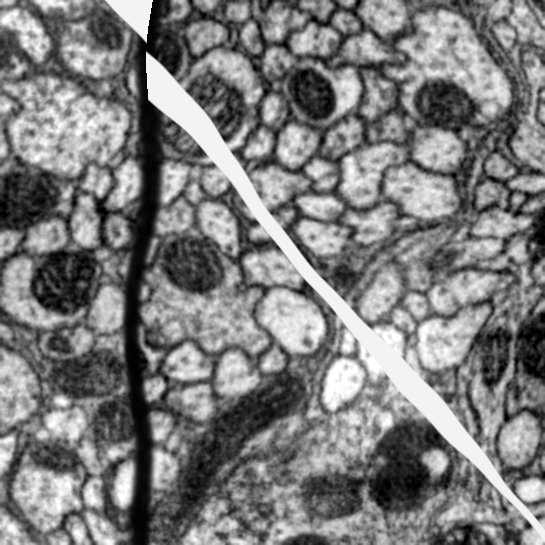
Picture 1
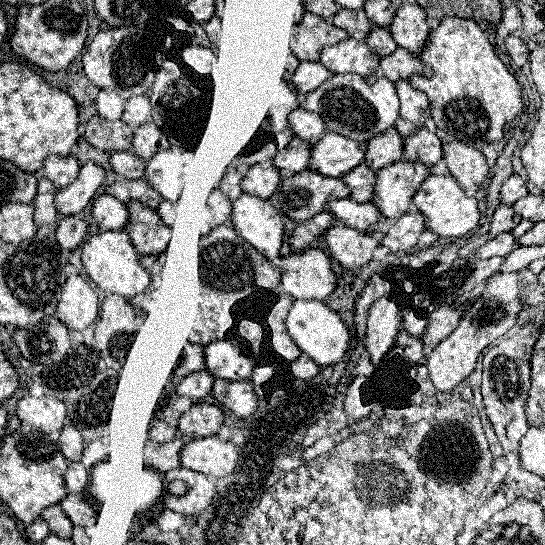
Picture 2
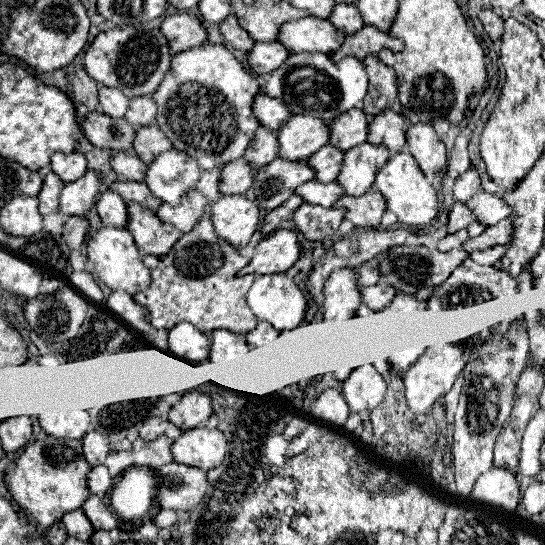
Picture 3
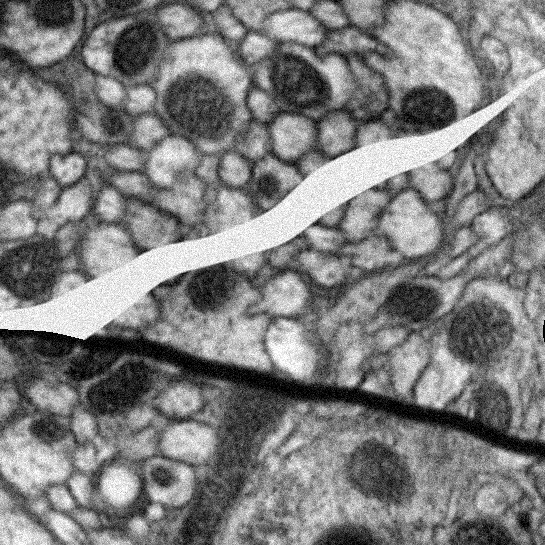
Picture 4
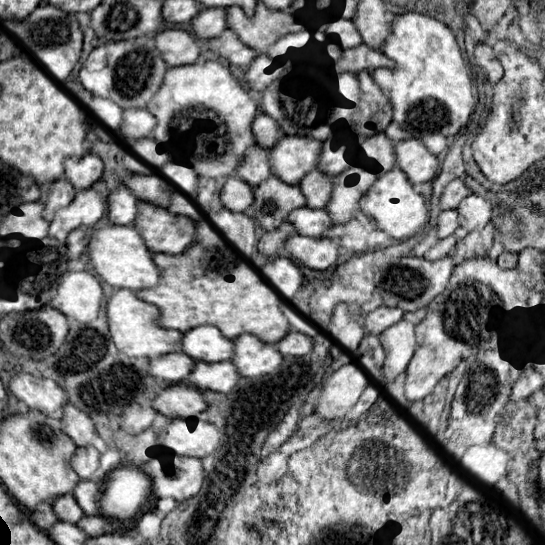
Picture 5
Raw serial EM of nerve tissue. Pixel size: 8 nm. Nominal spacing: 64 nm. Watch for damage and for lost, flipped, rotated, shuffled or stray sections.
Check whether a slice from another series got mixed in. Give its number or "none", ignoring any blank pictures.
none

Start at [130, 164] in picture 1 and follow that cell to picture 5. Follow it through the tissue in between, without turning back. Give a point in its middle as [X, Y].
[85, 212]

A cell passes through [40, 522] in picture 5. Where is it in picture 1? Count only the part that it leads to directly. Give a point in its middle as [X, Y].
[60, 541]

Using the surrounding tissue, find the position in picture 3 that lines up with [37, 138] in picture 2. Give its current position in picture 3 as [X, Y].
[42, 136]

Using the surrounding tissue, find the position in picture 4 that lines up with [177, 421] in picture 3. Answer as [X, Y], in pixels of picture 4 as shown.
[170, 409]

